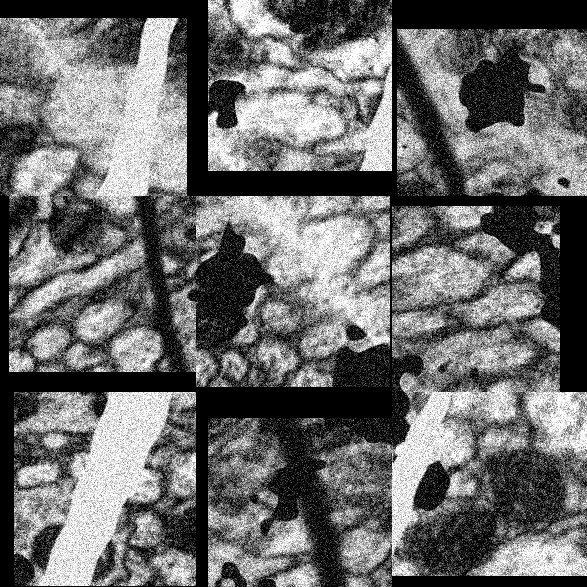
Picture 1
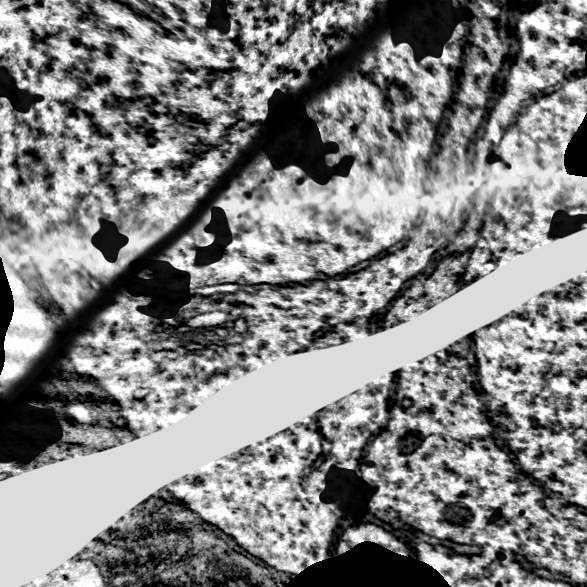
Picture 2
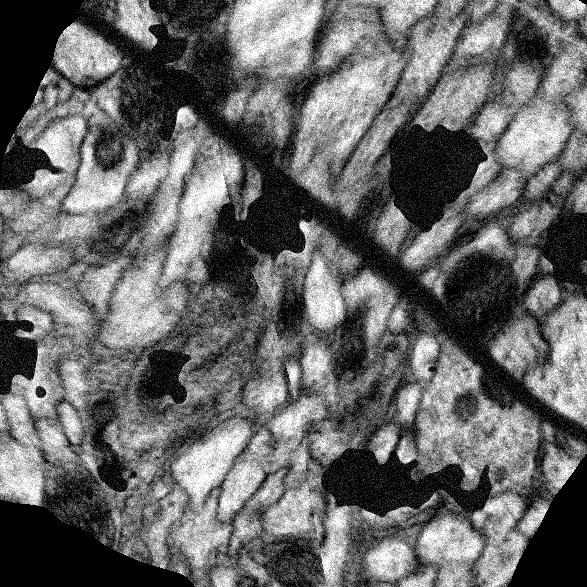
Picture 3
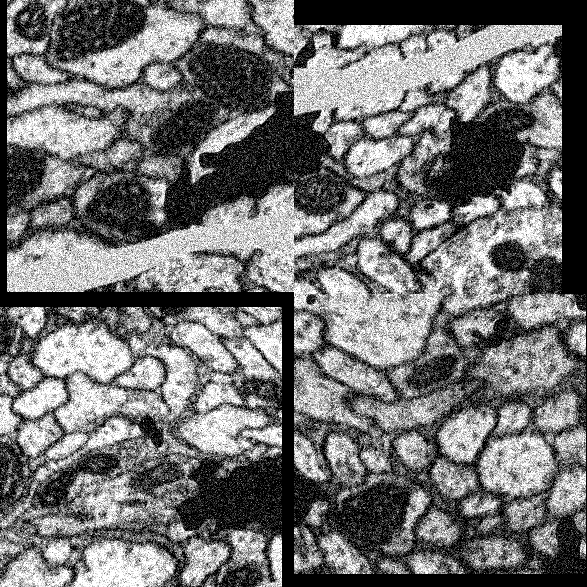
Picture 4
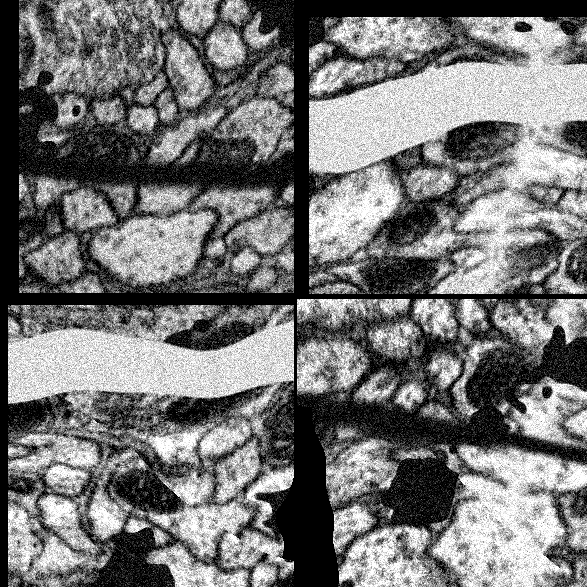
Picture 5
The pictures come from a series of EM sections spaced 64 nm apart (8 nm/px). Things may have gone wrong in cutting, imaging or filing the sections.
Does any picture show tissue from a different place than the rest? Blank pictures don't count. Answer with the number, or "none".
2

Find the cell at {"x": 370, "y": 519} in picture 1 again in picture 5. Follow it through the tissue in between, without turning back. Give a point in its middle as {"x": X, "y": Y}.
{"x": 89, "y": 286}

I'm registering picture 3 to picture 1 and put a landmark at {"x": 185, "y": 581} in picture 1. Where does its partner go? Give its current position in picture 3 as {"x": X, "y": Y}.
{"x": 527, "y": 346}

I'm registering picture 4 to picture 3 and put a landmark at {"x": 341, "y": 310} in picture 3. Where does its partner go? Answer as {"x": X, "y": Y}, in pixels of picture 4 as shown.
{"x": 515, "y": 101}

